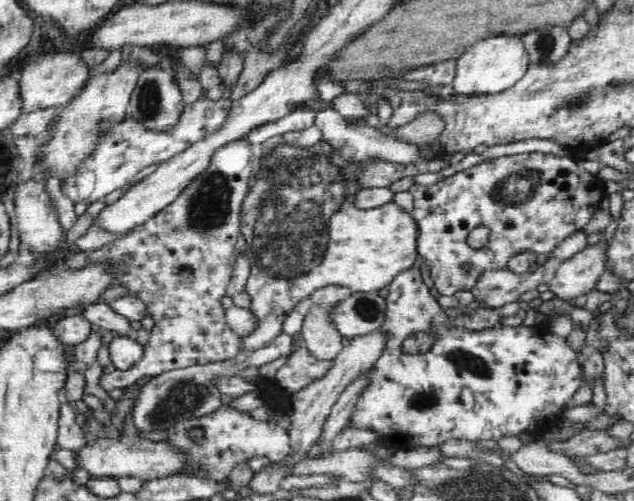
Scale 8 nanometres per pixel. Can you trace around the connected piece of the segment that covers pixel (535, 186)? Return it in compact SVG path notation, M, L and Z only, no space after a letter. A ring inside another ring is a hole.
M529 152L520 153L510 156L501 156L497 158L487 159L481 163L459 171L452 176L444 178L432 185L413 184L409 188L409 194L413 194L414 209L411 216L419 228L419 236L417 238L418 255L423 257L423 265L427 266L431 273L431 278L435 281L434 287L444 296L453 296L460 291L471 291L473 286L479 281L479 278L489 270L502 270L508 268L509 259L522 250L529 249L535 251L537 254L550 254L550 252L569 234L573 234L578 230L583 229L593 217L595 212L600 208L601 198L606 195L605 181L600 179L597 175L589 174L582 165L582 161L572 156L562 156L543 152ZM475 228L487 228L489 230L489 240L485 246L479 249L473 249L467 243L467 234ZM465 266L470 267L469 270Z

